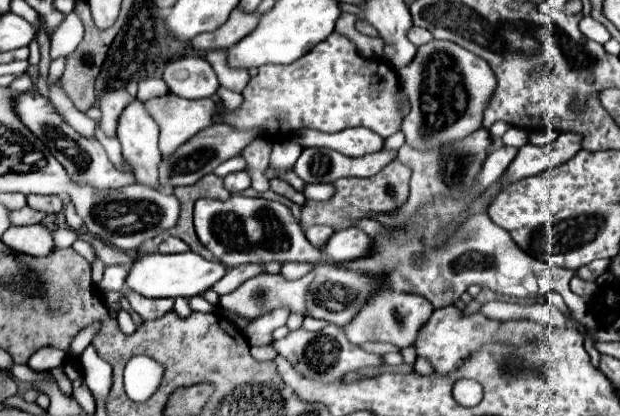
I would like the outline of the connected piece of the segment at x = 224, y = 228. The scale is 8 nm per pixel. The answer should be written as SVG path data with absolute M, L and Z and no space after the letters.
M233 194L225 202L201 198L194 204L193 223L201 244L229 268L275 260L317 264L323 256L307 242L305 232L299 228L291 210L277 200L247 198L241 194Z

